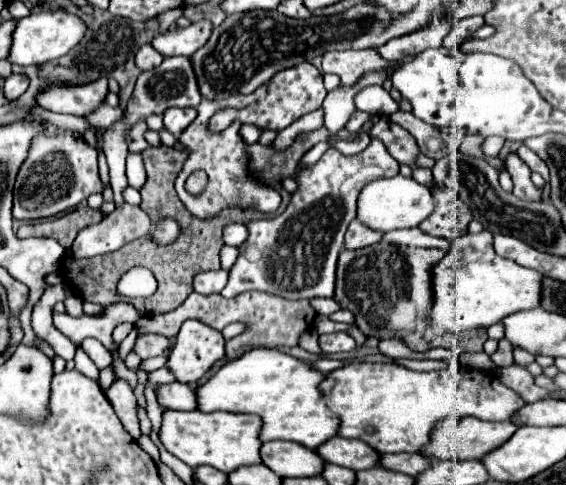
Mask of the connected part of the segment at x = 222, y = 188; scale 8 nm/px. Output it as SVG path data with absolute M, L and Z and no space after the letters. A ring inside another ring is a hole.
M264 83L262 87L258 87L250 95L234 95L234 97L228 97L228 99L222 99L222 101L202 99L202 103L198 105L198 117L178 135L178 143L182 143L184 151L188 151L188 159L184 161L184 167L178 173L174 187L176 187L180 201L184 203L184 207L188 207L188 213L192 217L212 219L224 209L256 209L260 213L274 213L280 207L280 193L274 187L266 185L256 175L248 177L248 171L250 171L248 169L248 143L240 135L242 123L234 121L222 133L208 133L208 129L206 129L208 119L214 115L216 109L220 109L220 107L244 109L250 103L254 103L260 95L264 95L266 89L268 89L268 83ZM196 171L204 171L208 175L208 185L200 195L190 195L184 189L184 183Z

